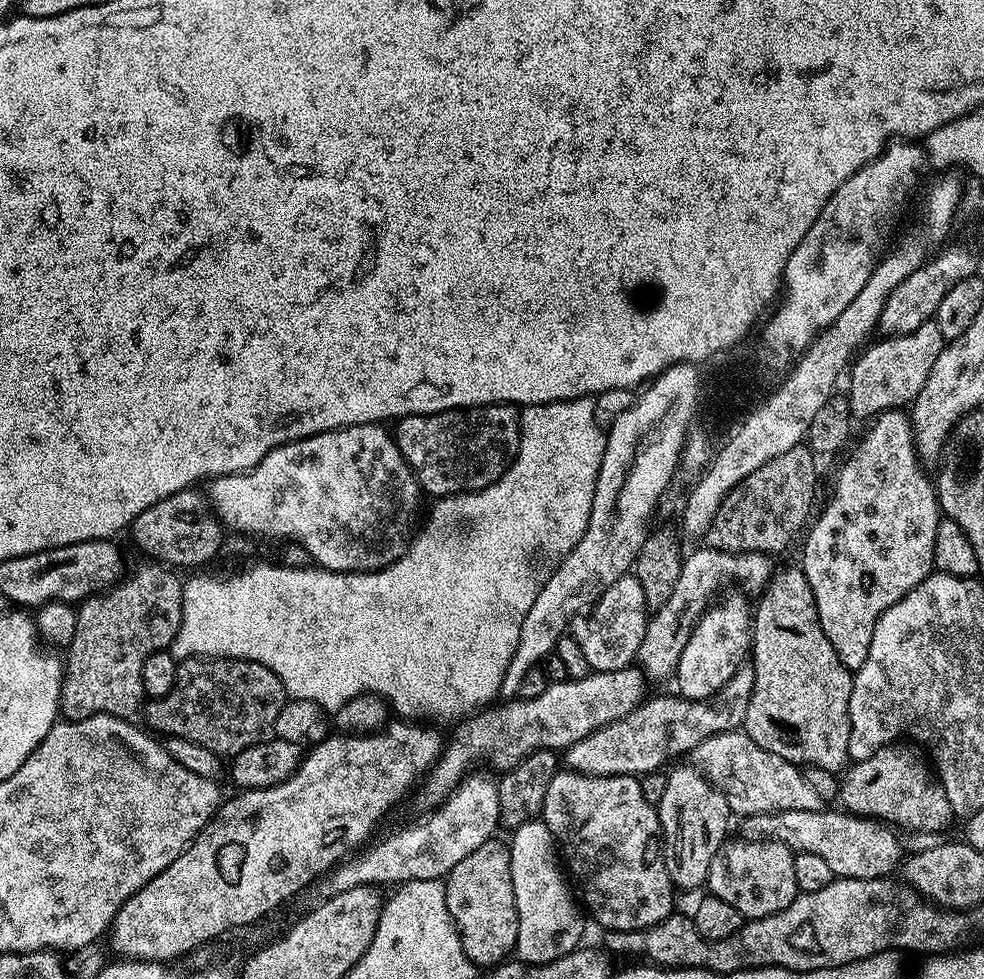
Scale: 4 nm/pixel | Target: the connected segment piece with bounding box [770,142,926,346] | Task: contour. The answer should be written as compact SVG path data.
M892 142L875 160L856 171L846 182L842 182L842 186L838 186L836 193L828 199L826 206L818 214L814 226L810 226L806 238L798 242L794 254L790 254L788 259L782 281L784 289L779 301L780 310L770 322L781 342L793 340L794 343L800 344L799 346L811 344L834 322L834 318L838 318L838 314L842 314L850 306L850 301L857 297L858 290L866 286L870 274L885 251L884 235L888 232L888 219L907 202L920 171L925 168L925 151L919 143Z

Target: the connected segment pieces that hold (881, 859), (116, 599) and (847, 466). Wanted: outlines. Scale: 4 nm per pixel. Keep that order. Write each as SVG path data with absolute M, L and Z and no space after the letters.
M786 810L785 812L772 812L769 816L749 816L746 824L753 828L753 833L764 838L775 838L783 842L793 853L809 852L818 854L818 858L823 858L830 865L833 877L836 878L858 878L859 880L879 880L891 877L892 871L899 869L902 864L900 856L900 840L895 836L889 825L879 821L870 820L862 816L853 816L847 810L840 812L828 812L829 810Z
M148 562L145 568L140 568L136 573L125 575L124 579L116 585L115 588L109 588L95 596L89 596L76 608L76 629L74 630L74 638L67 645L68 658L66 658L67 668L146 668L155 652L168 650L172 644L172 639L178 634L179 623L182 622L183 608L183 590L181 577L176 577L175 571L169 570L167 567L161 566L156 562Z
M893 410L891 412L881 412L879 416L871 421L871 424L872 429L861 438L860 445L857 446L852 457L845 462L840 473L837 474L836 489L833 490L832 497L829 498L828 505L824 508L824 513L820 517L817 515L811 521L806 535L803 537L803 540L805 540L802 567L806 574L806 582L810 582L810 590L814 590L814 598L818 606L818 618L822 622L822 630L826 634L826 638L830 638L830 646L834 646L834 654L838 654L842 666L846 666L848 671L853 674L866 662L868 651L870 650L870 642L874 638L874 630L876 629L876 624L880 621L880 615L890 606L897 604L910 590L914 590L914 586L918 586L927 576L932 575L934 571L932 562L934 558L934 534L938 530L938 522L942 518L940 502L936 498L936 489L933 481L929 477L928 480L924 477L925 469L916 455L916 443L912 437L911 419L903 411Z

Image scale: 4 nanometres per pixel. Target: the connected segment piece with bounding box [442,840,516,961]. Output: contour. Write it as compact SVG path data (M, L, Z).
M489 840L482 844L480 847L474 850L474 852L468 854L464 860L460 860L456 866L448 873L445 877L444 884L452 888L452 892L442 892L442 902L446 911L446 908L454 920L456 926L456 932L460 935L464 957L467 961L472 959L472 946L494 946L494 938L496 934L512 934L512 907L516 905L516 899L514 898L514 890L510 891L510 906L502 906L502 852L500 852L500 847L496 848L496 840Z

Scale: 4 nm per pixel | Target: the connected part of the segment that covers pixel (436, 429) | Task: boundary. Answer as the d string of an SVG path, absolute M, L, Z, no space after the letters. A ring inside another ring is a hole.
M451 408L445 412L431 412L425 416L402 416L395 421L394 437L398 450L412 469L417 482L425 493L432 498L456 496L464 493L464 449L458 435L458 412Z

